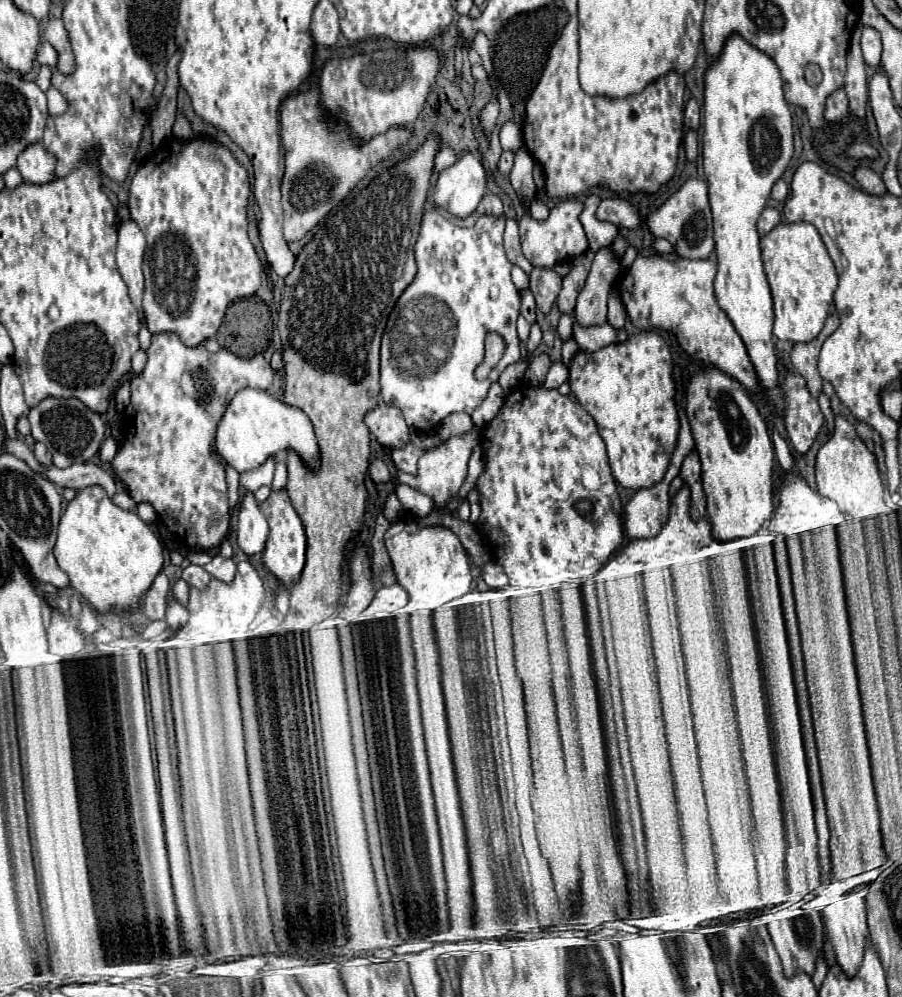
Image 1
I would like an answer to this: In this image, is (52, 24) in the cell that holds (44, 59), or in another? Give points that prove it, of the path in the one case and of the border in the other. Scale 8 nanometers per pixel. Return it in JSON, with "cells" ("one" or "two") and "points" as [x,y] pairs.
{"cells":"two","points":[[43,41],[51,43],[51,45],[53,45],[53,47],[58,51],[58,54],[62,56]]}

